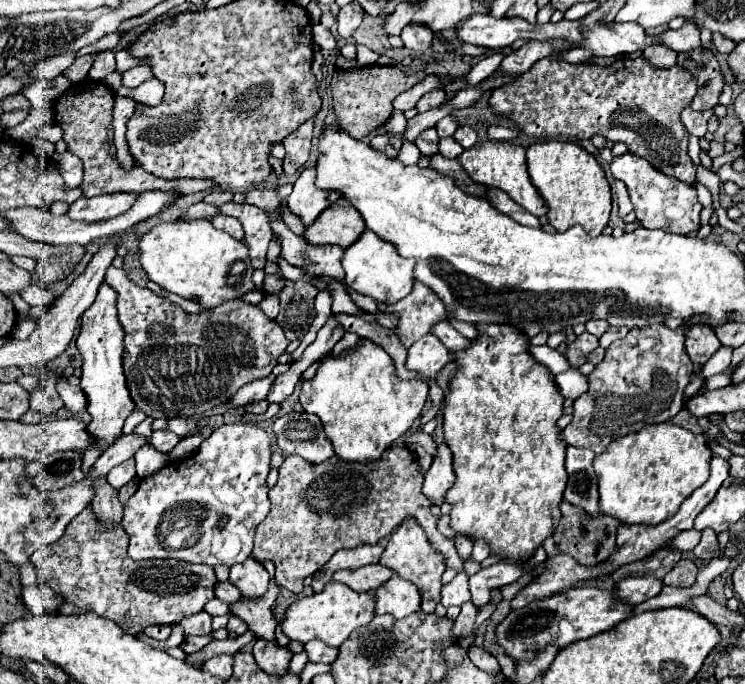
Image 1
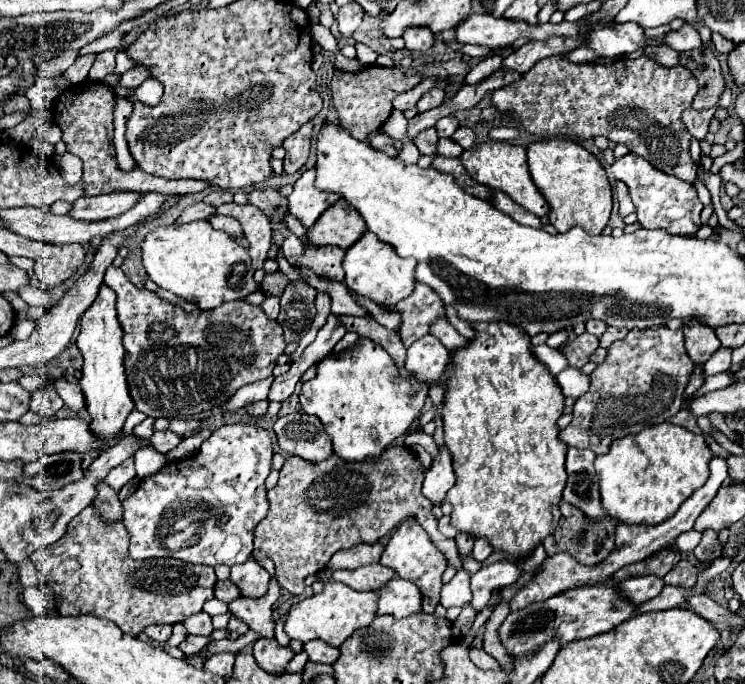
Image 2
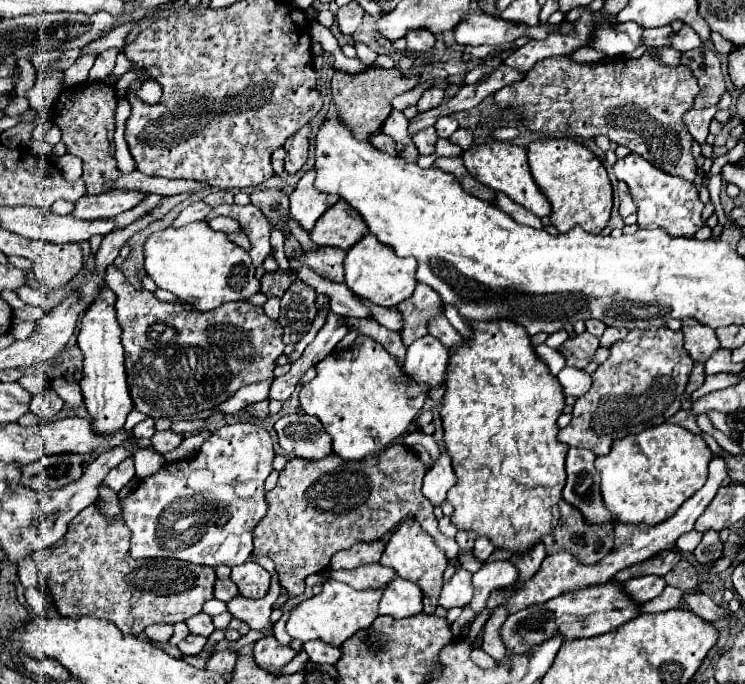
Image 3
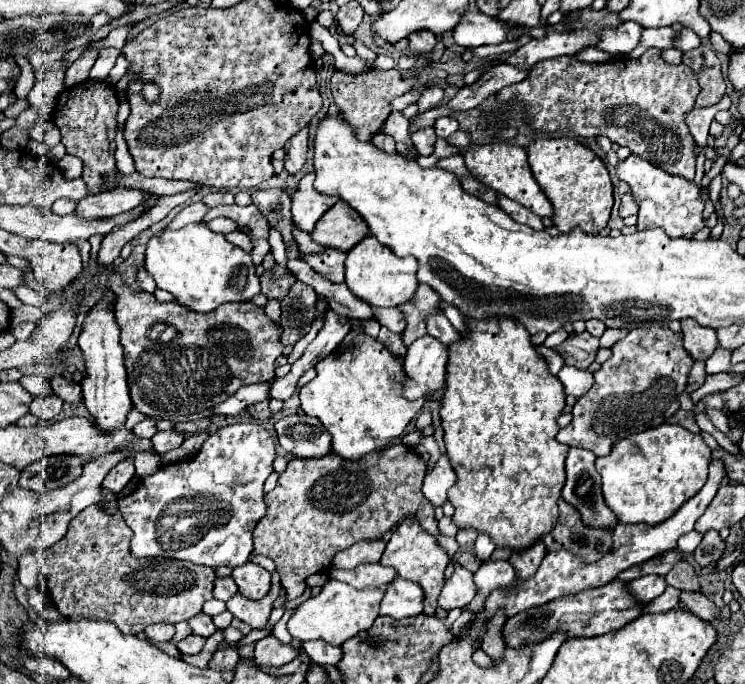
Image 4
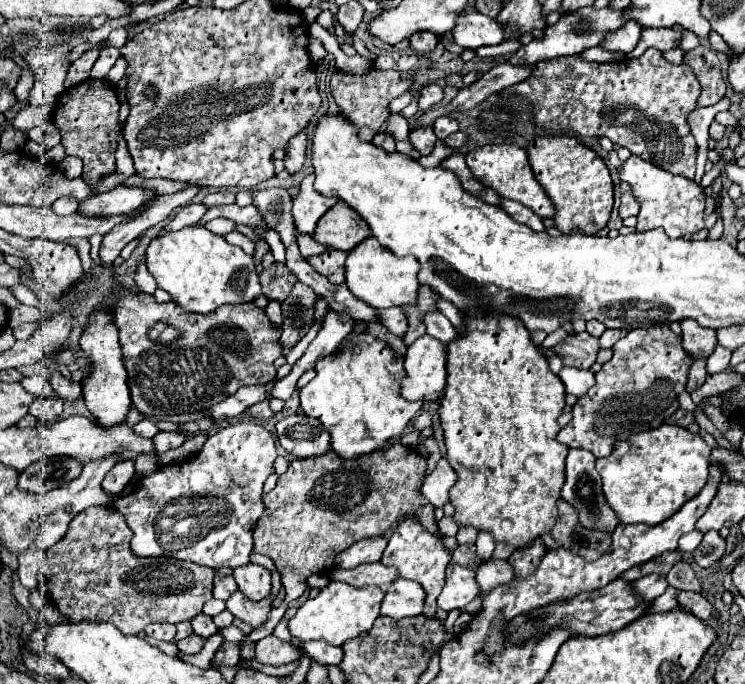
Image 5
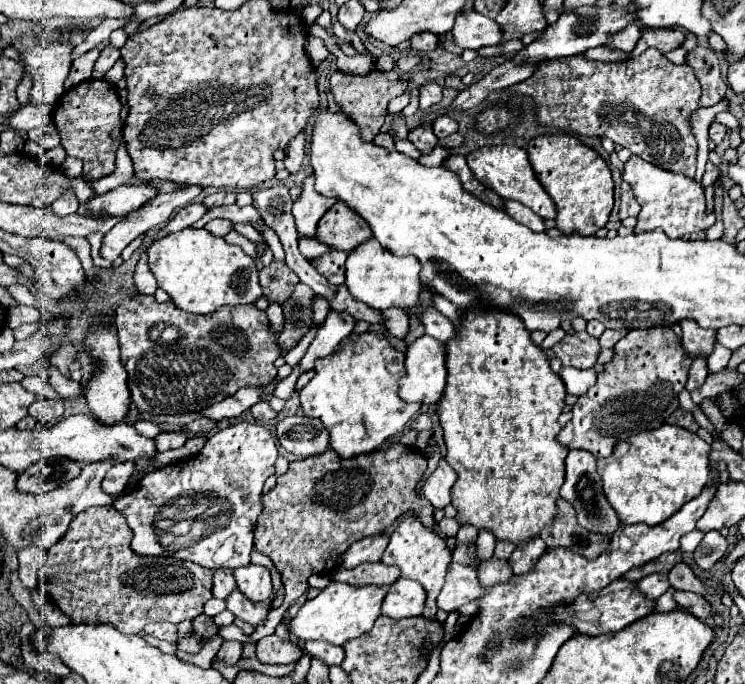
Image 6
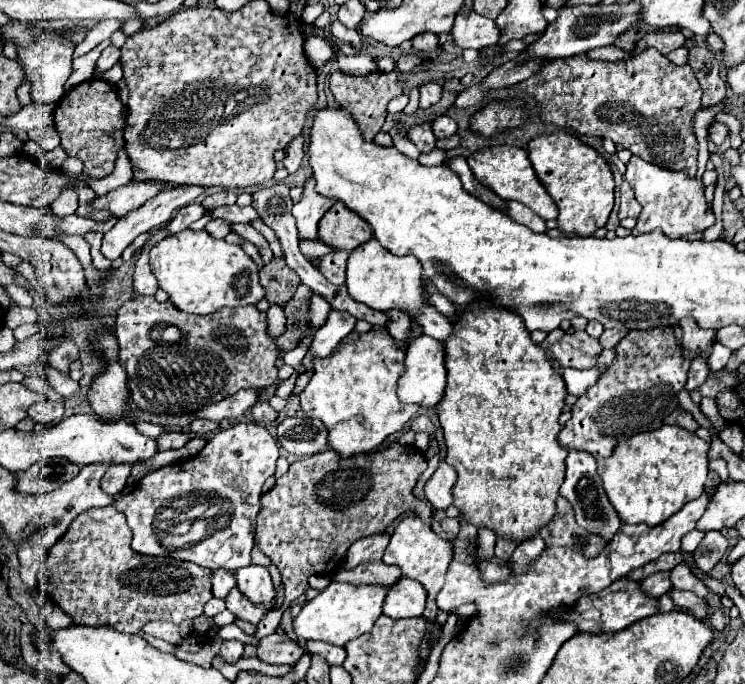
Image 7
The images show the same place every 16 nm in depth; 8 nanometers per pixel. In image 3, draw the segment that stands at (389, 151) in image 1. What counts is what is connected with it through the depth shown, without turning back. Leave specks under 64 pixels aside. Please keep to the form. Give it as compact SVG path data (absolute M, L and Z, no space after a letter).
M384 132L374 134L374 136L372 136L372 140L370 140L370 144L372 144L372 146L382 148L382 150L384 150L384 152L388 152L388 154L398 154L398 152L396 152L396 144L394 144L394 140L392 140L390 136L386 136Z

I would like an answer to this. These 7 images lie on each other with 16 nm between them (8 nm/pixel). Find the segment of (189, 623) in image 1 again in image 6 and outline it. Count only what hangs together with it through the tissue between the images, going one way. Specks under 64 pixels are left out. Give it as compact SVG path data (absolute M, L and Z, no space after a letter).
M206 614L196 616L192 624L194 624L194 632L196 632L198 636L202 636L202 638L212 638L212 636L218 634L218 626L216 626L216 624L212 622L212 618L206 616Z

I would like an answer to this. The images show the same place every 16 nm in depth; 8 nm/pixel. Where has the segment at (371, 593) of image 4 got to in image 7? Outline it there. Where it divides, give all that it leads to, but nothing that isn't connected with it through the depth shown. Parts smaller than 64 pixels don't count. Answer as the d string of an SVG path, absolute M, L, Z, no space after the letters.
M332 580L314 600L306 602L306 606L294 618L294 632L302 640L322 640L336 646L344 646L346 642L372 630L374 622L382 614L386 594L388 590L380 584L352 586Z

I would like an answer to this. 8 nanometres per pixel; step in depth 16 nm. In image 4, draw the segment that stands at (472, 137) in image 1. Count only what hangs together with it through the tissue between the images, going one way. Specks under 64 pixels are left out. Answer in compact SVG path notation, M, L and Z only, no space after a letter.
M458 130L458 132L454 132L452 136L448 136L448 138L446 138L446 142L448 142L450 146L466 148L466 146L470 144L470 134L468 134L468 132L462 132L462 130Z

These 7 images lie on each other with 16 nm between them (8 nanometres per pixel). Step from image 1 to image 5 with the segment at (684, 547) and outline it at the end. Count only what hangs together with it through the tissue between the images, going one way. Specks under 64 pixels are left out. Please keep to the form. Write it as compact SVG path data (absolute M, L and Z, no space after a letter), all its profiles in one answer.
M693 530L681 536L678 550L683 553L693 553L703 539L704 534Z

